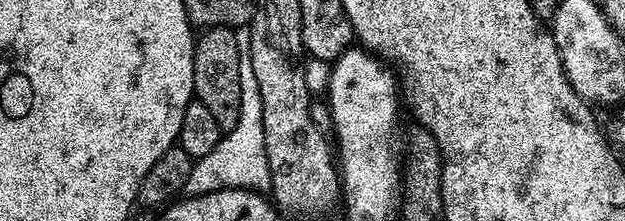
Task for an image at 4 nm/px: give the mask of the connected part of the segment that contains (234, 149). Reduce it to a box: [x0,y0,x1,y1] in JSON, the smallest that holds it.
[185,28,270,194]

